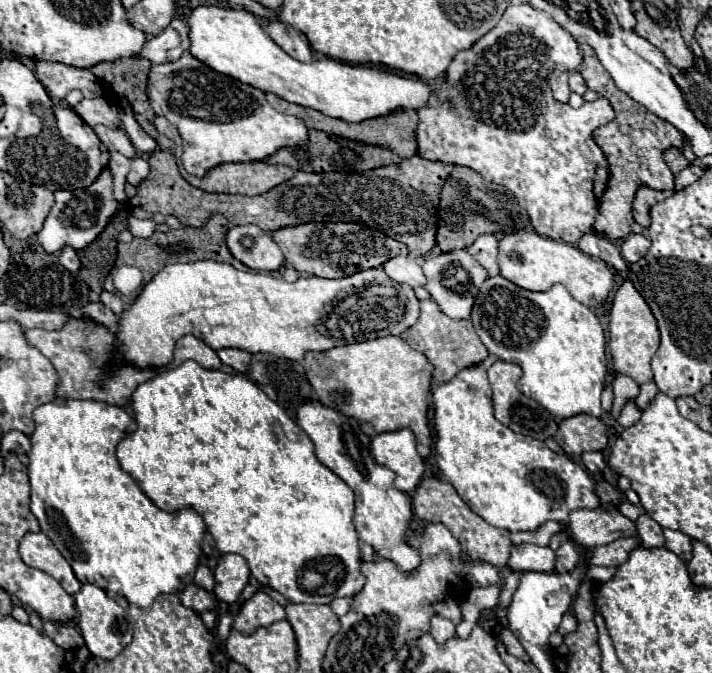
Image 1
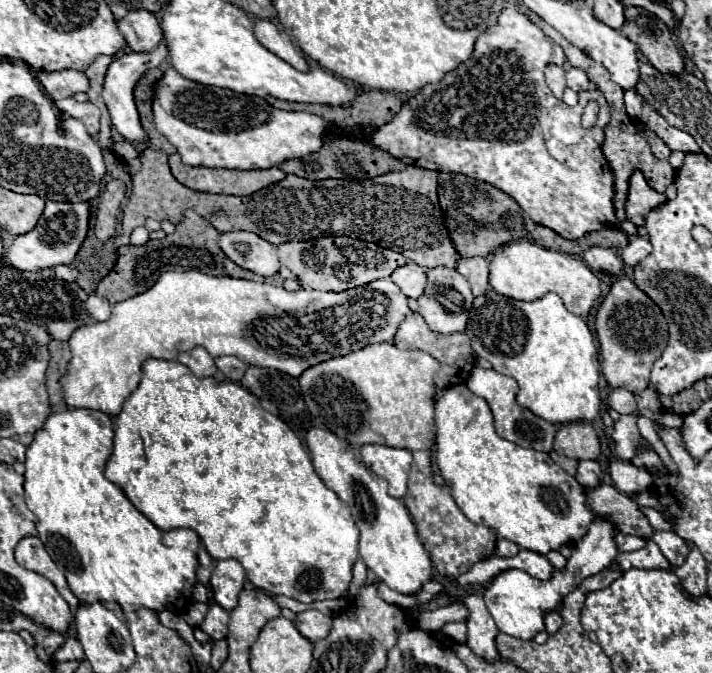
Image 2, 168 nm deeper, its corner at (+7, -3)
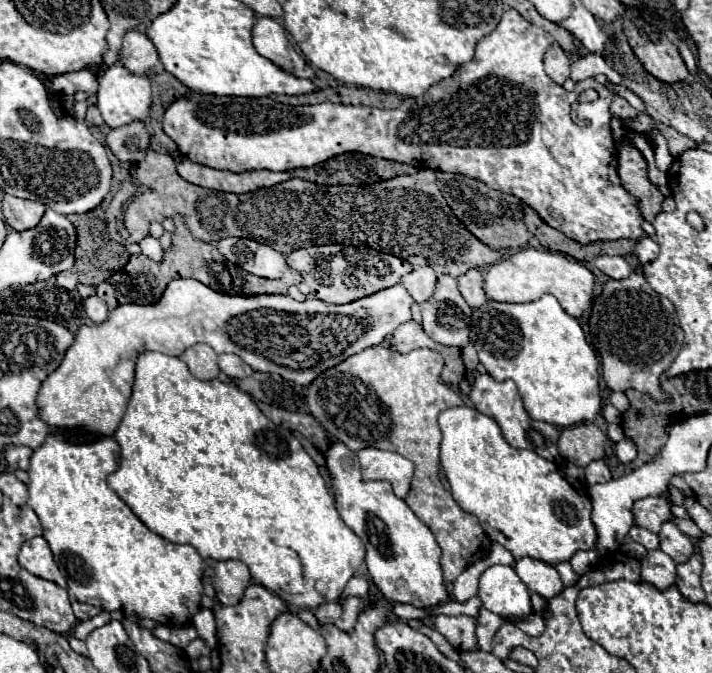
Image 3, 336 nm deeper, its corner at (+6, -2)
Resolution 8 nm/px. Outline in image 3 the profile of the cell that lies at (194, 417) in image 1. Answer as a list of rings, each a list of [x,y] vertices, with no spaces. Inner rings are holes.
[[[145,351],[137,357],[133,395],[127,403],[125,417],[119,423],[119,429],[115,431],[115,441],[121,447],[121,465],[115,473],[111,473],[107,477],[107,483],[153,533],[157,533],[159,537],[163,537],[165,541],[171,541],[171,543],[193,545],[203,559],[215,559],[215,561],[239,559],[239,561],[243,561],[249,567],[251,577],[253,577],[255,583],[267,587],[269,591],[277,593],[283,601],[291,603],[299,609],[313,611],[323,603],[339,599],[347,581],[355,575],[355,571],[361,567],[361,563],[365,559],[365,545],[341,521],[341,517],[335,509],[335,499],[329,493],[327,483],[319,473],[319,467],[305,453],[299,439],[289,429],[269,421],[245,391],[241,391],[233,383],[221,383],[219,379],[199,381],[197,377],[191,375],[189,367],[179,357],[171,357],[171,355],[165,355],[165,353],[153,353],[153,351]],[[317,585],[323,585],[323,589],[319,591]]]

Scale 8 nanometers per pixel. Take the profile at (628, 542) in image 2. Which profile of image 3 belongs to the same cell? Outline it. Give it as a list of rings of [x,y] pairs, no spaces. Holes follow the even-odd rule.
[[[631,527],[629,531],[629,537],[637,543],[641,543],[645,549],[659,549],[659,535],[651,533],[649,529],[643,529],[643,527]]]

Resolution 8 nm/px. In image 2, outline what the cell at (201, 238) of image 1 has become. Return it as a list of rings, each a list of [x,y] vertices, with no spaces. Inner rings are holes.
[[[188,210],[184,214],[184,220],[176,226],[174,234],[168,234],[162,240],[148,240],[144,246],[122,246],[118,248],[118,262],[112,268],[112,272],[108,276],[104,276],[96,288],[96,294],[106,298],[110,304],[122,302],[126,298],[132,298],[140,292],[146,292],[150,286],[154,286],[154,282],[158,280],[158,276],[162,272],[168,270],[200,270],[206,274],[224,274],[224,276],[232,276],[232,278],[248,278],[248,280],[256,280],[256,282],[272,282],[264,276],[258,276],[254,272],[248,272],[240,266],[236,266],[218,246],[218,238],[220,232],[206,220],[200,218],[200,214],[196,214],[194,210]]]

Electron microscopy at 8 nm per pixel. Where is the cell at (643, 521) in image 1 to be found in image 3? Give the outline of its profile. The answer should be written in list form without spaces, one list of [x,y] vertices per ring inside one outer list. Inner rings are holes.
[[[647,551],[641,559],[643,581],[649,581],[657,589],[669,589],[675,583],[675,561],[663,551]]]

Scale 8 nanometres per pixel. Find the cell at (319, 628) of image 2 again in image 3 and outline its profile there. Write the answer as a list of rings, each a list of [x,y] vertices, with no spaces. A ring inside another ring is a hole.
[[[333,601],[333,603],[321,605],[321,607],[315,611],[315,617],[319,619],[321,625],[327,625],[327,623],[335,623],[335,621],[341,617],[341,611],[343,611],[343,605],[341,605],[339,601]]]

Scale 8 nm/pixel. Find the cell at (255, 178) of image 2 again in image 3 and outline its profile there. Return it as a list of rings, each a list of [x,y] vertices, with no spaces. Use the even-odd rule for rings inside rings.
[[[179,155],[175,159],[179,175],[199,187],[215,189],[215,191],[229,191],[229,193],[249,193],[261,187],[273,187],[277,183],[283,183],[291,179],[293,175],[287,173],[275,173],[275,171],[245,171],[245,173],[231,173],[231,171],[219,171],[211,169],[199,163],[189,161],[185,155]]]

